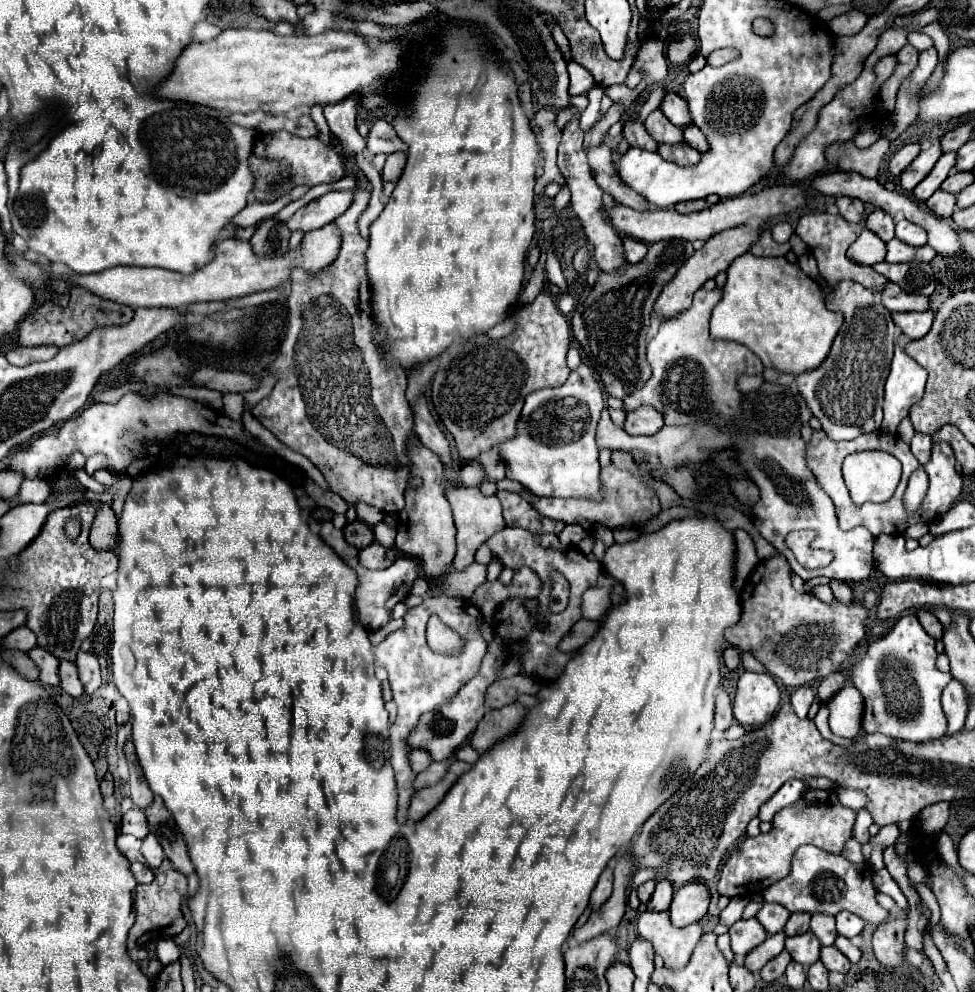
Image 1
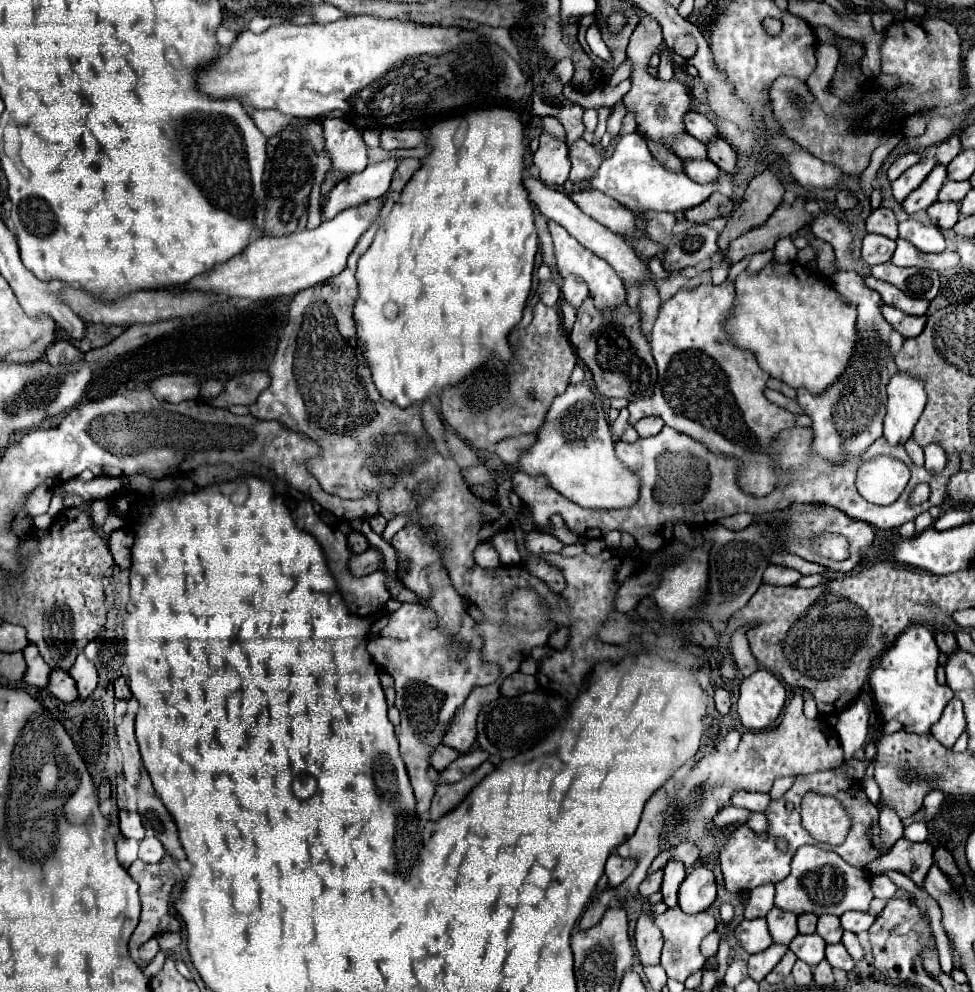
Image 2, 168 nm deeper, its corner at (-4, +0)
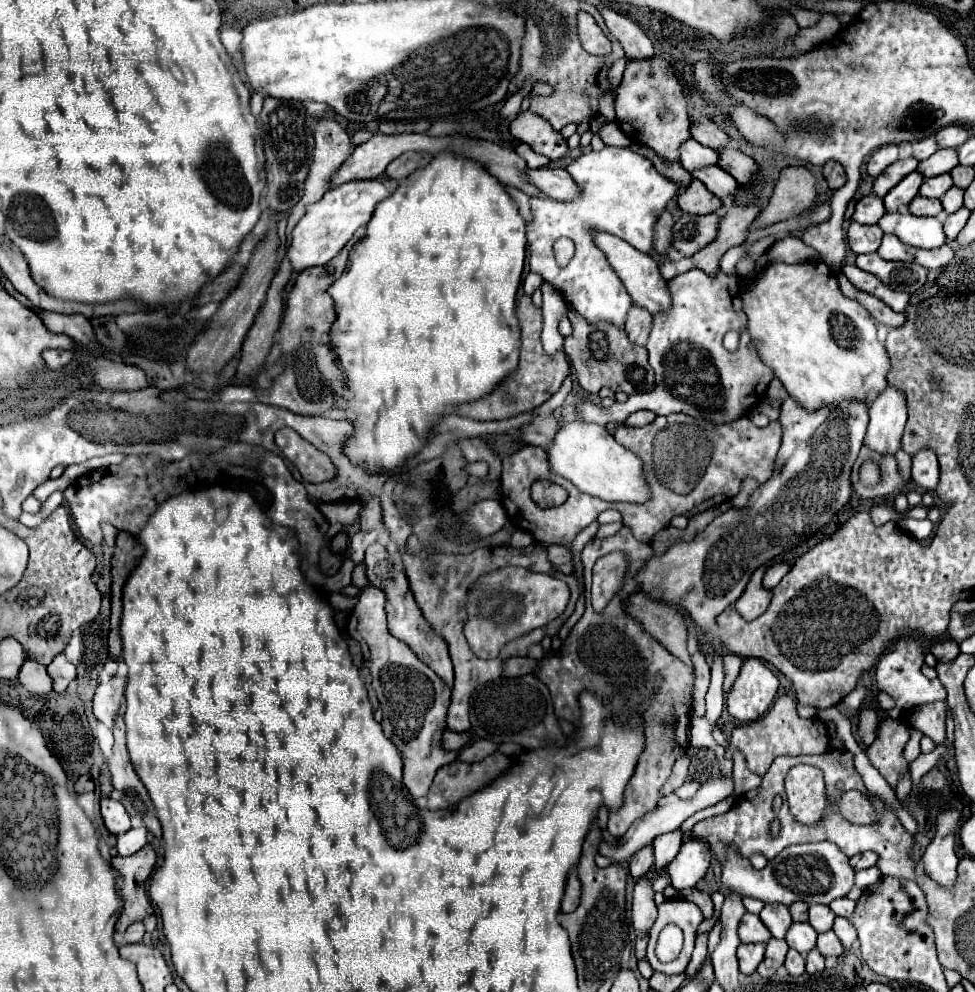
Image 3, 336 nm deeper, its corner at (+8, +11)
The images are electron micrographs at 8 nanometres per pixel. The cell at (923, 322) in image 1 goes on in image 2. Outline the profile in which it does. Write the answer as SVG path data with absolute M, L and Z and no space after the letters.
M881 306L881 312L885 316L885 320L903 336L903 338L915 338L923 332L925 328L925 320L927 316L909 316L893 306Z

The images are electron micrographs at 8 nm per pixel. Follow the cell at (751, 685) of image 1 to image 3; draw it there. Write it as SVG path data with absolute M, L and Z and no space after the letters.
M745 659L727 695L727 709L739 721L755 721L769 709L777 691L779 679L775 673L759 659Z

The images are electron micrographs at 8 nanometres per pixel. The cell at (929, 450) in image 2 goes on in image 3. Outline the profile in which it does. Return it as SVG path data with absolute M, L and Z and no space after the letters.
M921 449L913 457L911 479L915 485L923 487L925 491L935 491L935 487L939 483L939 463L931 449Z

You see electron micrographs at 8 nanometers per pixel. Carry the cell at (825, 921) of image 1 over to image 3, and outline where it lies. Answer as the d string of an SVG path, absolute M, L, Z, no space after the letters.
M811 905L809 907L809 923L817 933L825 933L833 927L835 913L829 909L829 905Z

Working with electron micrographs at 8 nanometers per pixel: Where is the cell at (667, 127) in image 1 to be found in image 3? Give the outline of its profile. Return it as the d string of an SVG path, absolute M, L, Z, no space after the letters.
M689 139L683 143L681 149L681 165L693 173L697 169L703 169L707 165L717 165L719 163L719 153L713 149L705 149L701 143L695 139Z

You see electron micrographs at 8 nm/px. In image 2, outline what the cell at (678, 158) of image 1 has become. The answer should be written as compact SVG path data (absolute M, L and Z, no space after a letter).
M683 160L683 172L691 180L705 184L705 182L715 180L715 176L719 176L721 170L711 160Z

